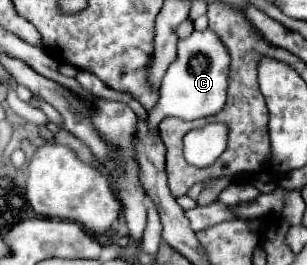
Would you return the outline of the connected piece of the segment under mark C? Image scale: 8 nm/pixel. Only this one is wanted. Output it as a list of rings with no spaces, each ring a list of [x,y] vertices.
[[[210,28],[202,32],[194,30],[190,38],[178,40],[176,60],[168,66],[162,78],[160,98],[156,106],[148,112],[150,124],[158,126],[168,116],[180,120],[198,120],[198,118],[208,118],[218,114],[226,102],[228,66],[230,66],[228,50]]]

